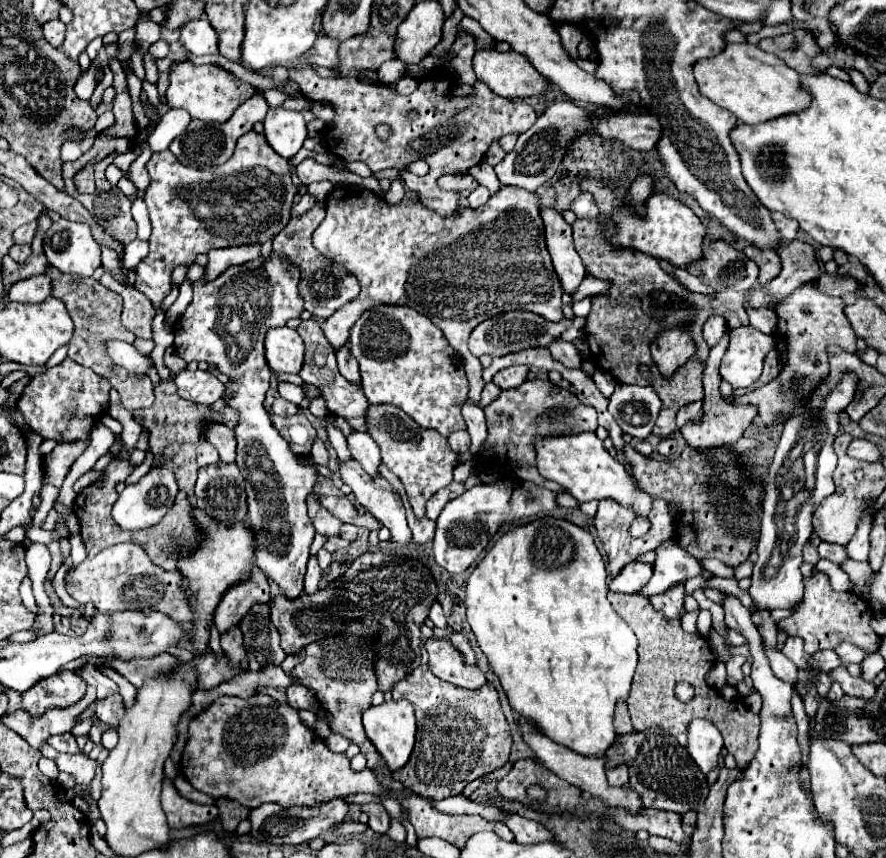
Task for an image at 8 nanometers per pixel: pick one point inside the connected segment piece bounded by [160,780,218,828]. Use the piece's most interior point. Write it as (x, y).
(181, 813)

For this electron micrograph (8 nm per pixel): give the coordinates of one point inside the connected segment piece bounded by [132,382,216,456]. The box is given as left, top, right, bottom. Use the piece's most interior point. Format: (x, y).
(176, 419)

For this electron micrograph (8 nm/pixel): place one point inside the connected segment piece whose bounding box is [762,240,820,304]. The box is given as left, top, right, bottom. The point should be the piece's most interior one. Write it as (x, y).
(799, 264)

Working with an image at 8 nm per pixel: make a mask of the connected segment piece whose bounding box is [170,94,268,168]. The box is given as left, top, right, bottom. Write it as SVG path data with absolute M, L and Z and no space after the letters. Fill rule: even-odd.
M254 94L252 98L248 98L248 102L244 102L228 122L224 124L218 124L214 126L212 122L200 122L200 120L192 120L186 128L186 132L182 136L178 136L172 144L170 144L170 152L178 158L180 164L184 166L190 166L190 168L212 168L212 166L220 166L224 164L232 152L234 152L234 146L236 146L236 140L250 132L252 126L256 122L262 122L264 116L268 112L268 104L266 100L260 96L260 94Z

